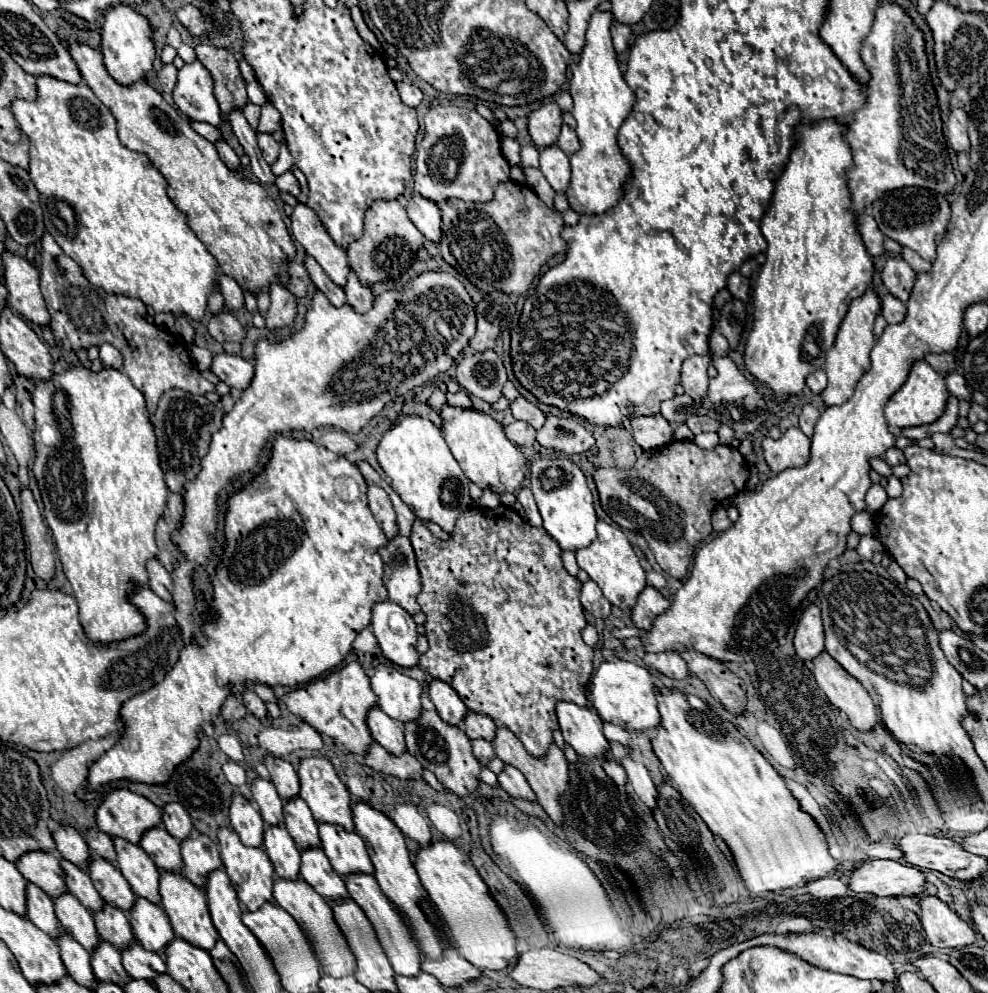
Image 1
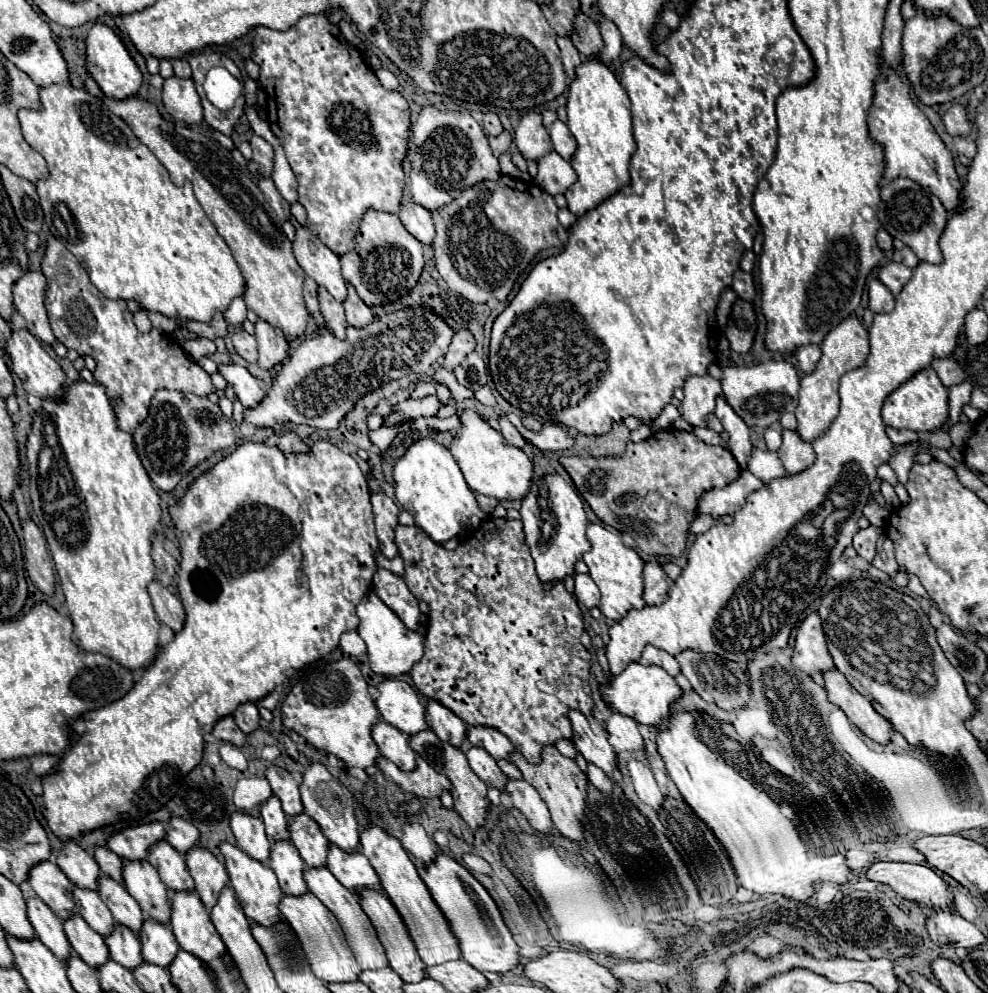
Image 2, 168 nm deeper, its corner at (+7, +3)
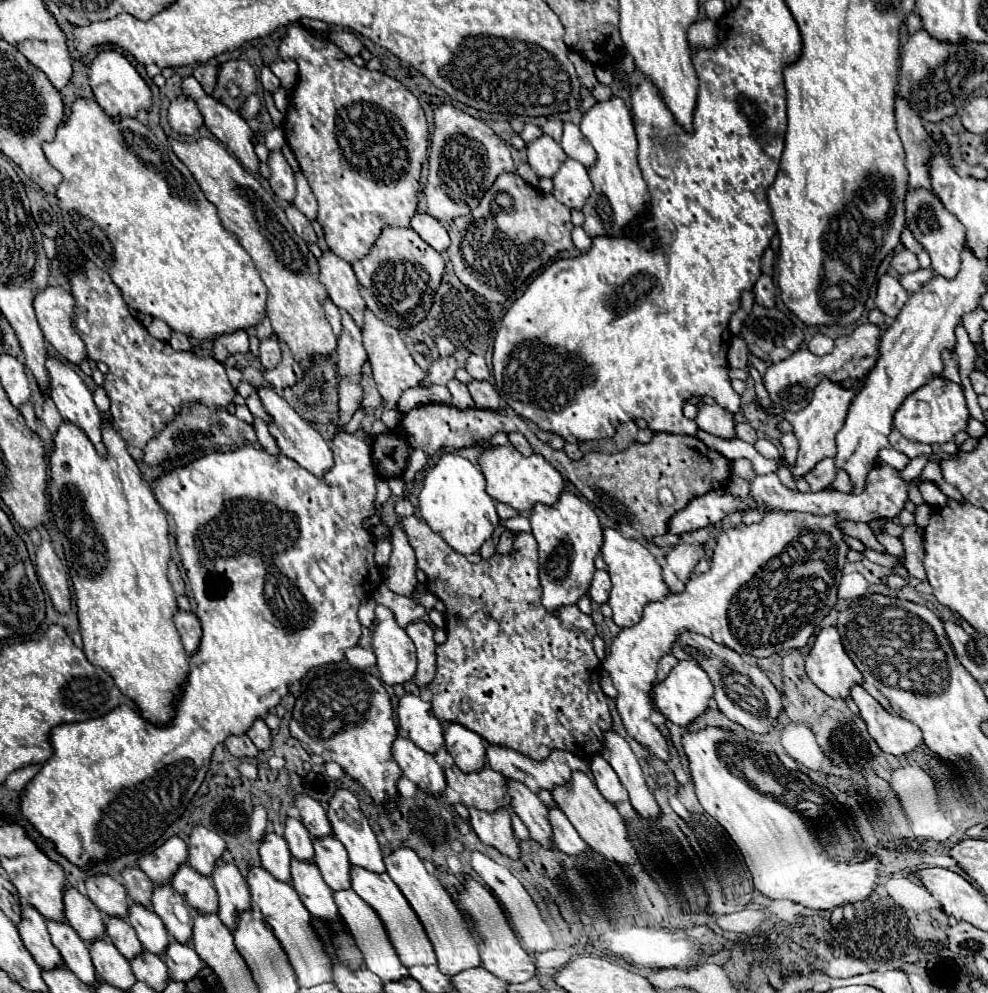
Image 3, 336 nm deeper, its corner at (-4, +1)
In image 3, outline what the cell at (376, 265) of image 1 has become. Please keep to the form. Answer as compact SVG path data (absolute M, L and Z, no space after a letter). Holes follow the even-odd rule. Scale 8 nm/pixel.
M385 227L371 251L353 263L367 307L379 319L397 329L415 325L427 315L443 269L443 257L437 251L431 251L431 247L427 247L427 243L411 227Z

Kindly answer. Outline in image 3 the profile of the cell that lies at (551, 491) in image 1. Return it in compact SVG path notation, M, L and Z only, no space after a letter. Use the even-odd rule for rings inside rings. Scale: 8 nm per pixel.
M563 491L555 505L537 503L531 511L531 533L539 545L539 571L543 587L543 605L555 611L563 605L573 605L589 591L595 573L595 557L603 547L603 531L595 511L575 493Z

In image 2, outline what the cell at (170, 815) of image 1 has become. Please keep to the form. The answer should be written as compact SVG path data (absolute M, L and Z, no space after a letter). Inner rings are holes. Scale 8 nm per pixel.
M180 817L170 819L168 831L166 831L166 841L176 851L180 851L180 853L190 851L198 843L198 839L200 839L200 831L192 823L188 823L188 821L180 819Z

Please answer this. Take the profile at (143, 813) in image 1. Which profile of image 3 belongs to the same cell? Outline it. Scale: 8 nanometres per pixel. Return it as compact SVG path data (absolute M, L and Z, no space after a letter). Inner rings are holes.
M169 837L153 853L139 857L139 867L155 885L167 885L181 863L187 861L187 845L181 837Z

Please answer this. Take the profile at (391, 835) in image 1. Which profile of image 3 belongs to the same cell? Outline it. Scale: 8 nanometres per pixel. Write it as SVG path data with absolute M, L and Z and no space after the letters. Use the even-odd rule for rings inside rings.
M401 847L401 849L391 851L383 861L385 861L389 877L397 883L397 887L401 889L401 893L409 901L411 909L417 913L421 925L425 927L425 933L427 933L429 941L433 943L433 949L437 955L439 971L451 977L451 975L457 975L459 971L479 967L481 961L479 961L477 941L471 935L465 917L455 907L451 895L445 891L445 887L439 883L439 879L425 869L419 855L413 849Z

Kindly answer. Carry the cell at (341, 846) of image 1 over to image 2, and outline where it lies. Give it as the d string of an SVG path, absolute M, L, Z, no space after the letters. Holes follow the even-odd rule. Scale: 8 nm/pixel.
M330 845L328 849L328 865L330 873L352 893L360 893L364 887L382 891L380 879L376 871L372 869L370 861L360 853L344 853L336 845Z

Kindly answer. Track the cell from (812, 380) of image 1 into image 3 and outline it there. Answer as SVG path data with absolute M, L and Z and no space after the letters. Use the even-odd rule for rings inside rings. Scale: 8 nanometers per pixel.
M817 333L817 335L809 341L807 347L809 347L809 351L815 353L815 355L827 355L827 353L833 351L833 339Z

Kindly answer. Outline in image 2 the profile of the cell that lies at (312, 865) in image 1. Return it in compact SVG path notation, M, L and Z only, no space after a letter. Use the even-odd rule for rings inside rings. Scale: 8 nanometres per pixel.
M326 867L324 869L306 869L304 871L304 879L308 883L310 893L314 893L332 911L332 915L338 919L342 931L346 933L346 941L348 941L358 965L362 969L384 969L384 967L388 967L388 957L384 953L384 947L378 941L376 929L370 923L368 915L362 911L358 897L354 897L352 891L348 891L342 883L338 883L338 879Z

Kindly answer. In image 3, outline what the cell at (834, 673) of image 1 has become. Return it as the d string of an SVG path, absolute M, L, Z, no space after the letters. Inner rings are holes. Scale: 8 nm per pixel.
M853 685L851 697L859 707L859 717L865 721L869 735L885 753L907 755L923 745L917 725L887 713L861 685Z

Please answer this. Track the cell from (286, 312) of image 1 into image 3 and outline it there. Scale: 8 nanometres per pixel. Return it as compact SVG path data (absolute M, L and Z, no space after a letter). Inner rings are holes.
M279 339L279 347L281 347L281 361L275 369L267 369L265 371L265 379L275 387L275 389L283 389L283 387L293 387L301 377L303 377L303 371L301 371L301 365L293 359L289 347L285 341Z

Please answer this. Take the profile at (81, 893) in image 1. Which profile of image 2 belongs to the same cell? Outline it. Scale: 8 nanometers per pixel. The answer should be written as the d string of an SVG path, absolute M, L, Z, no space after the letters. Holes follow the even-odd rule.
M74 887L74 901L76 901L78 913L96 933L100 933L102 937L108 937L114 931L116 927L114 917L96 891Z

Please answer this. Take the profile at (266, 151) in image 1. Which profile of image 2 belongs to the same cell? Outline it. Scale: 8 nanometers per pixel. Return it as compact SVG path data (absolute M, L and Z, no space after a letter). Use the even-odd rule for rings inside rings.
M252 135L250 139L252 145L252 161L258 165L258 175L260 177L270 177L272 167L274 167L274 151L268 141L264 141L258 135Z

